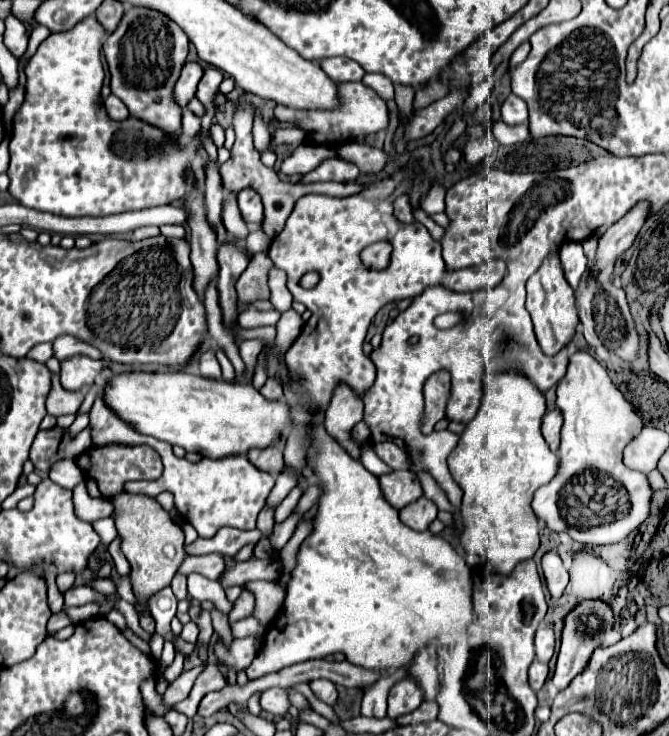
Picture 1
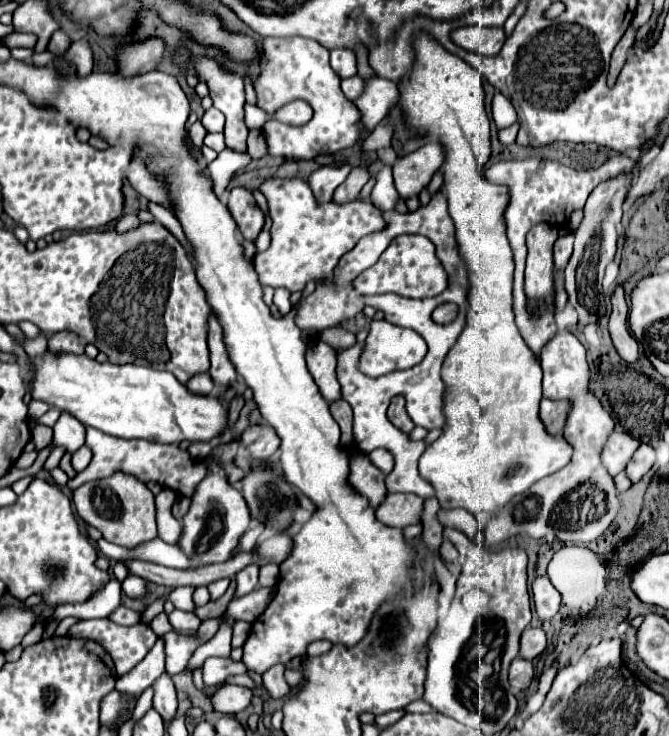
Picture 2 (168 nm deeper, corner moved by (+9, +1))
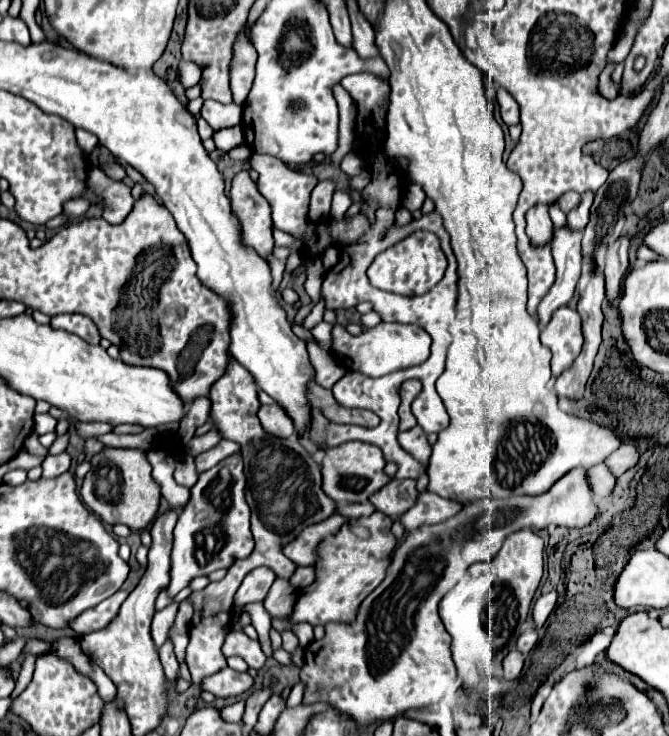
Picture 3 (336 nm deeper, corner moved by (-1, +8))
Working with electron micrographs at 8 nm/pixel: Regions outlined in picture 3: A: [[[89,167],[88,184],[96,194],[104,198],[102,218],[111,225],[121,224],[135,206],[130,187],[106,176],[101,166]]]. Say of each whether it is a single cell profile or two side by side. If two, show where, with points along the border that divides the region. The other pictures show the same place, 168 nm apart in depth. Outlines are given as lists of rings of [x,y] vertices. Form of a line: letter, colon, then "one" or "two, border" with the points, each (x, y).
A: one

